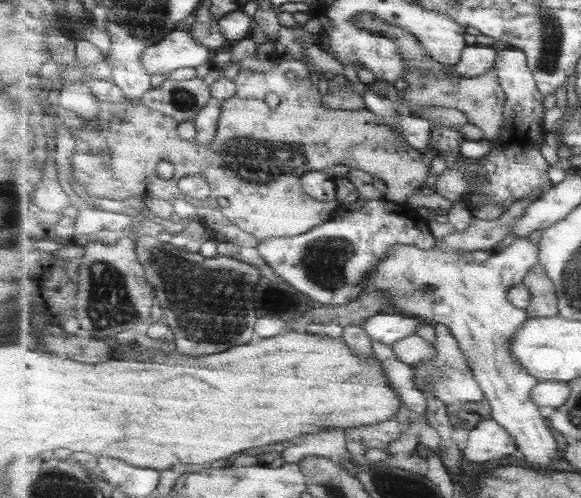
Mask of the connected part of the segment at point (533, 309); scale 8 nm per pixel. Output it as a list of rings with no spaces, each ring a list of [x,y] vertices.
[[[538,263],[537,267],[528,273],[523,283],[533,295],[529,308],[527,308],[528,317],[559,316],[559,298],[555,283],[549,279],[547,271],[541,264]]]

